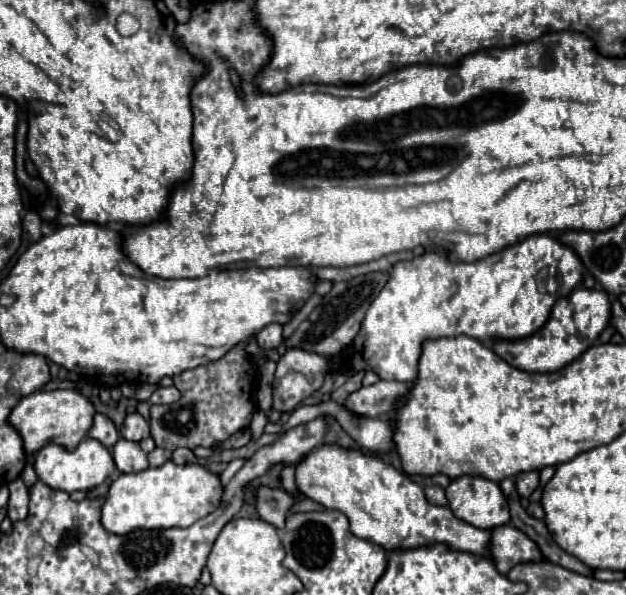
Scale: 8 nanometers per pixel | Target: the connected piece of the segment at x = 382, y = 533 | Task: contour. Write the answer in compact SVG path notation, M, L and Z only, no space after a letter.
M326 443L306 453L296 465L296 487L308 499L324 505L326 509L344 513L350 521L350 531L356 537L368 539L386 551L414 549L440 541L458 551L476 555L488 553L486 529L472 527L458 519L450 507L428 503L422 487L416 481L384 463L378 455Z

